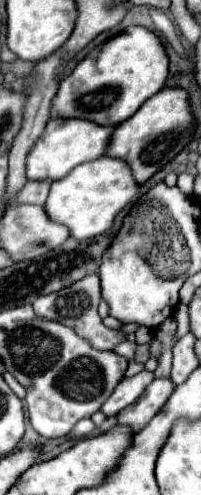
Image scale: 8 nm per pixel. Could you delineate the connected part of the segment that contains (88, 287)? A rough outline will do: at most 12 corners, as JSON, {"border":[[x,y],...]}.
{"border":[[98,275],[38,297],[34,313],[76,329],[96,349],[126,335],[98,315]]}

